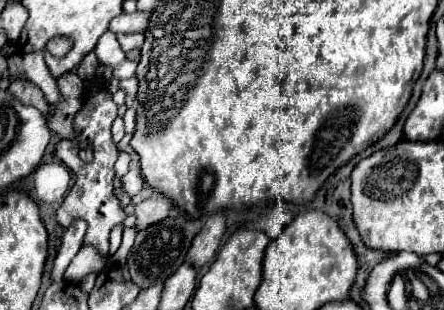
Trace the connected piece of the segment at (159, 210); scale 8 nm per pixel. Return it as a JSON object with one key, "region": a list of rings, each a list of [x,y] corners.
{"region":[[[154,194],[154,196],[146,198],[146,200],[140,202],[140,204],[136,206],[136,210],[134,210],[134,214],[136,214],[136,218],[138,218],[134,228],[140,230],[140,228],[146,228],[146,226],[150,226],[150,224],[156,224],[156,222],[164,220],[164,218],[168,216],[170,208],[172,208],[172,202],[170,202],[166,196],[162,196],[162,194]]]}

